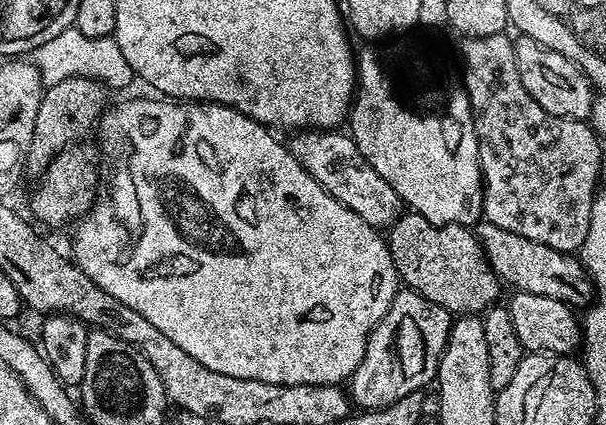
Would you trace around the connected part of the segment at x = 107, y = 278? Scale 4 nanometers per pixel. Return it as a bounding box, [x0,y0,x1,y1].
[74,97,400,385]

